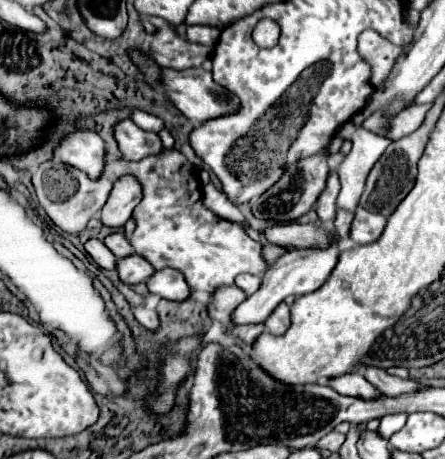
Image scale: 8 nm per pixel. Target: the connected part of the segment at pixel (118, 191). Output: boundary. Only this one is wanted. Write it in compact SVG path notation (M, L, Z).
M132 176L120 178L108 196L108 202L100 210L100 222L112 228L124 226L132 216L134 206L140 202L140 198L142 186L136 182L136 178Z

